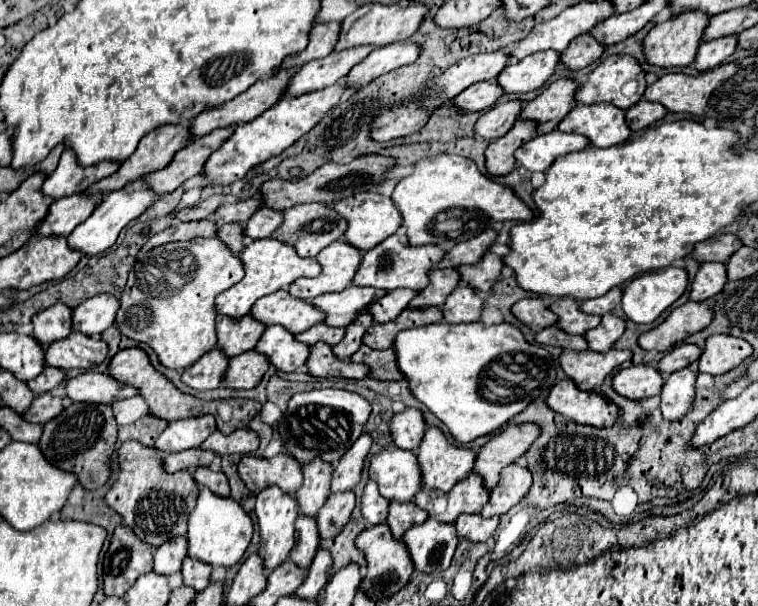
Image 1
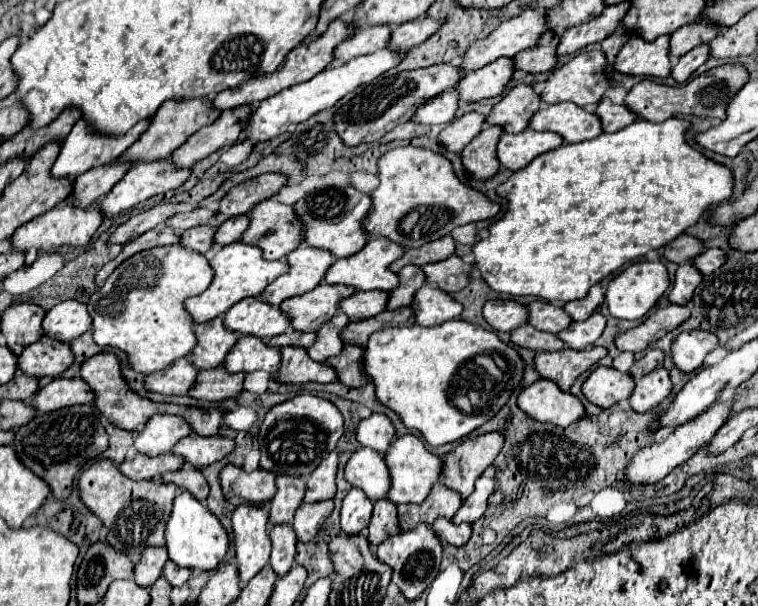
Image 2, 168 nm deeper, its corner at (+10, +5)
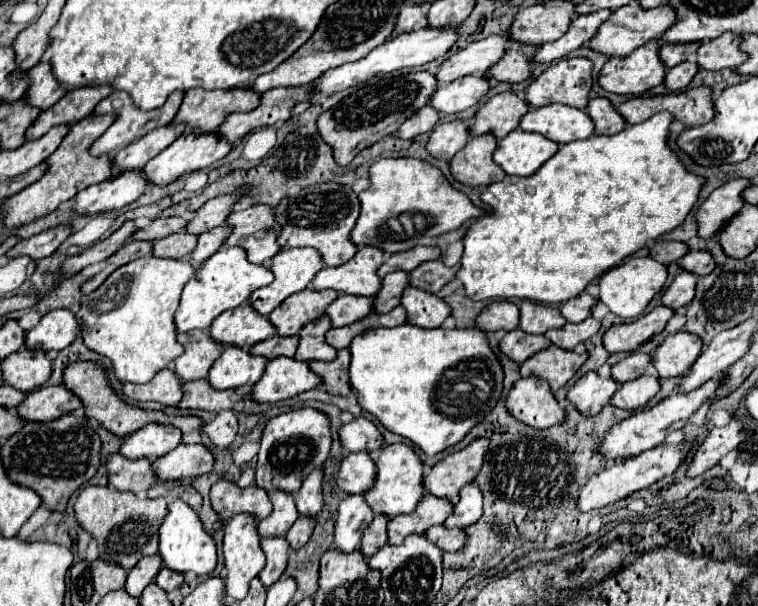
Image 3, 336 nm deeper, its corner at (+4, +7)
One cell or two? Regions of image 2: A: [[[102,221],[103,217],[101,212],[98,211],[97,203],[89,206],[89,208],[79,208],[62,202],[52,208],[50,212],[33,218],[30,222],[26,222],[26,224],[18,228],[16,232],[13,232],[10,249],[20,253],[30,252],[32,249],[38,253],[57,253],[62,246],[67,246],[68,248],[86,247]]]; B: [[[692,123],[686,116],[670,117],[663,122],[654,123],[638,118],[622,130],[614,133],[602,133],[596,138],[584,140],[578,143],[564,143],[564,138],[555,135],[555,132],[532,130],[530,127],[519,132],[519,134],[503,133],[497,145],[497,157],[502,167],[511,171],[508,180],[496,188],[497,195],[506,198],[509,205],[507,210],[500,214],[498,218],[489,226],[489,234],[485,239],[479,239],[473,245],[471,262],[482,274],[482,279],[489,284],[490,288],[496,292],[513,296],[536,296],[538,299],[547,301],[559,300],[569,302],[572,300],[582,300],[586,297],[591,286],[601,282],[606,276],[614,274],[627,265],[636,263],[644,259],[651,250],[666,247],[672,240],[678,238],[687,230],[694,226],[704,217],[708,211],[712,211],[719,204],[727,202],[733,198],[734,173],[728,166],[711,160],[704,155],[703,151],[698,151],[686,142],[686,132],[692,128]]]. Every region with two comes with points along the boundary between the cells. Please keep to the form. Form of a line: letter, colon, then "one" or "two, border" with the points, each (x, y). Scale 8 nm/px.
A: one
B: two, border (563, 143), (549, 151), (540, 153), (519, 170), (511, 173)

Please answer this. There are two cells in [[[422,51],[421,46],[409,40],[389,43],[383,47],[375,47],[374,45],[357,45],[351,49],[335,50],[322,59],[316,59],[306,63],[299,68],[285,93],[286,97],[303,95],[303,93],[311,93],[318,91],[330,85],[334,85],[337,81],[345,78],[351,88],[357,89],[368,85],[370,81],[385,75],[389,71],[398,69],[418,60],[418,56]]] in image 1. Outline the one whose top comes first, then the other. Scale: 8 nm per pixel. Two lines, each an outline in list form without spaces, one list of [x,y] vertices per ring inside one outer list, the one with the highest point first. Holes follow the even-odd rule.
[[[409,40],[375,47],[362,63],[352,68],[345,78],[346,82],[353,90],[364,87],[389,71],[416,62],[421,51],[419,44]]]
[[[357,45],[351,49],[335,50],[322,59],[316,59],[299,68],[285,93],[286,97],[318,91],[346,78],[354,66],[362,63],[374,45]]]

